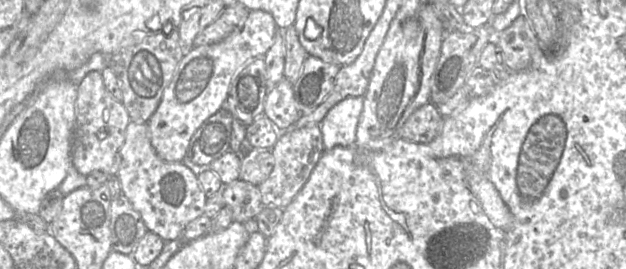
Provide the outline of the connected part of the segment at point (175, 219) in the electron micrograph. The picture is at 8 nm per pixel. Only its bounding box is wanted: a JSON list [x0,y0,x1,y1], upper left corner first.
[117,122,207,242]

